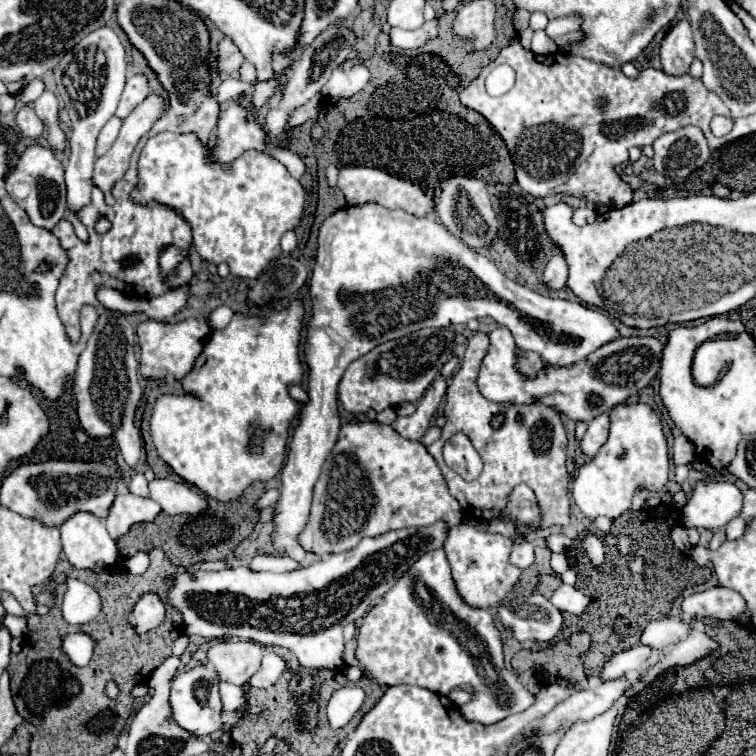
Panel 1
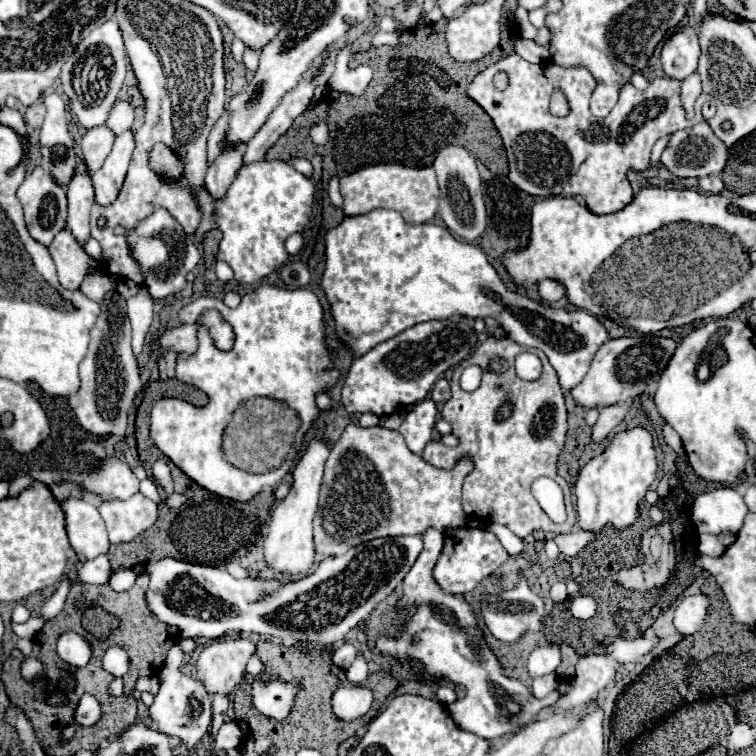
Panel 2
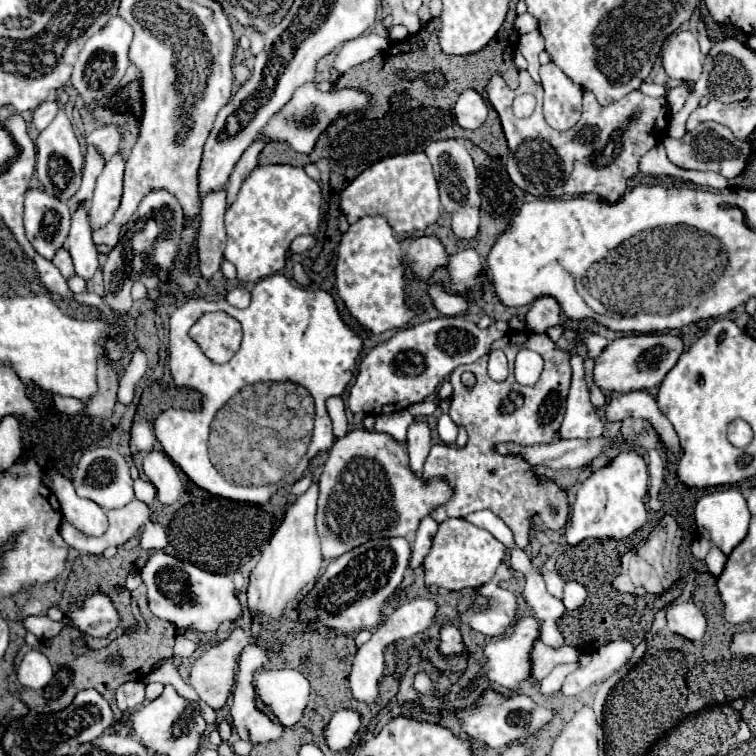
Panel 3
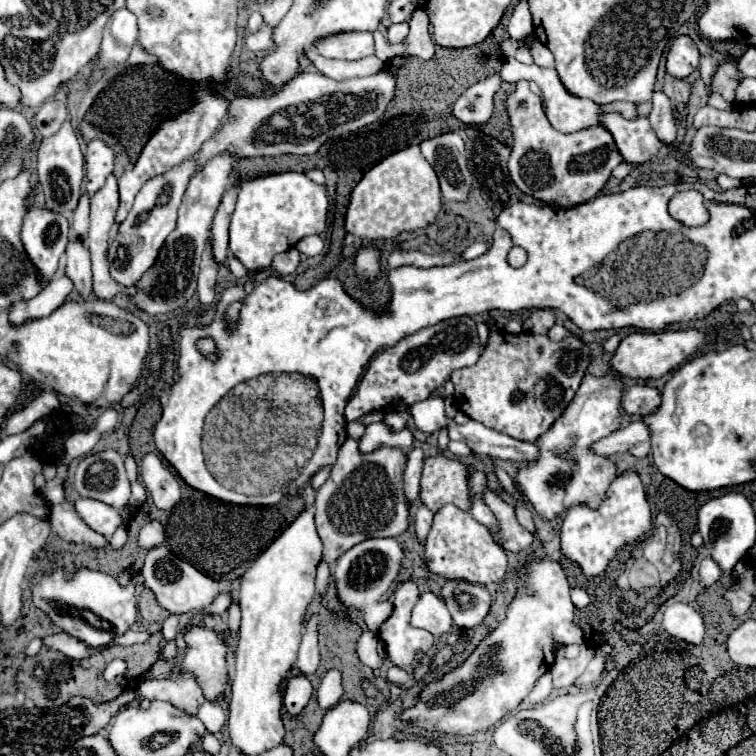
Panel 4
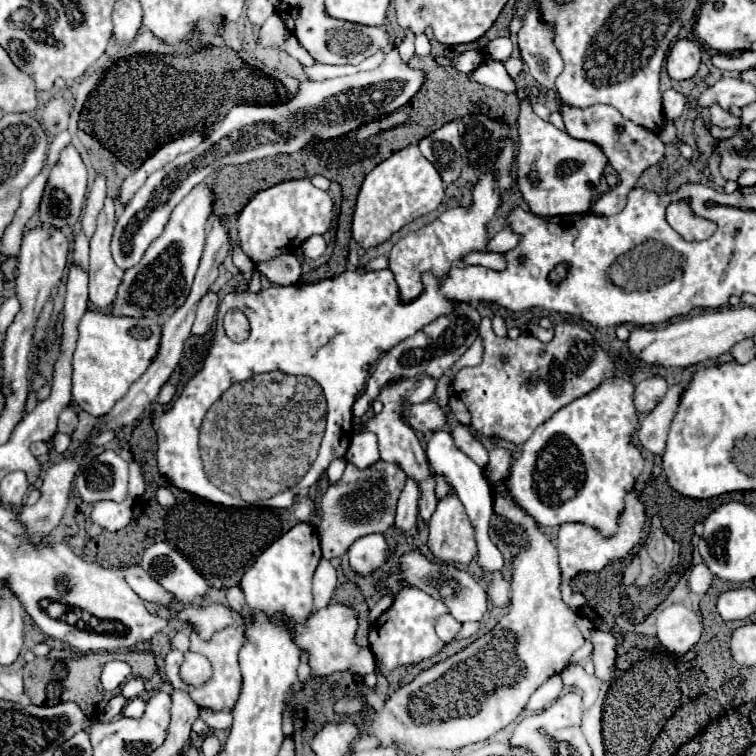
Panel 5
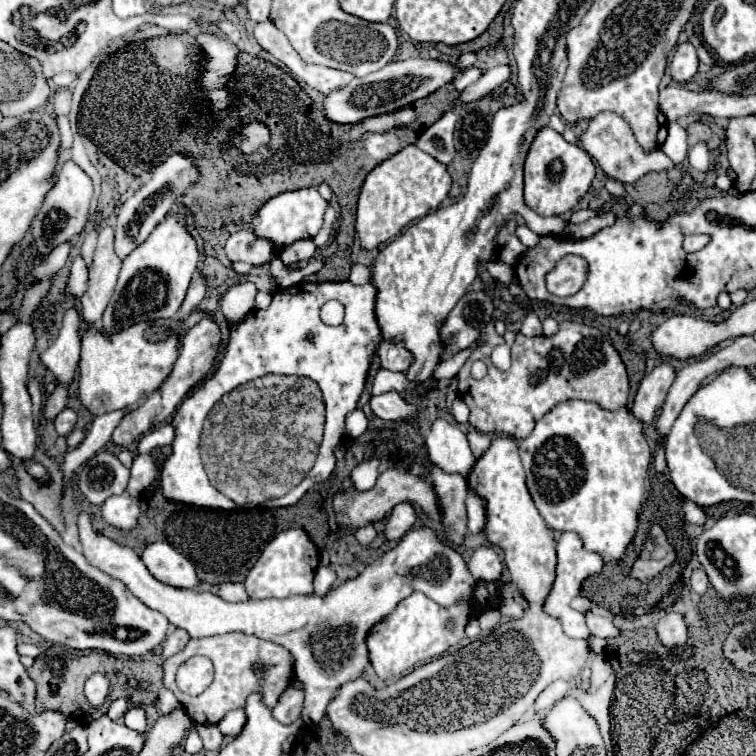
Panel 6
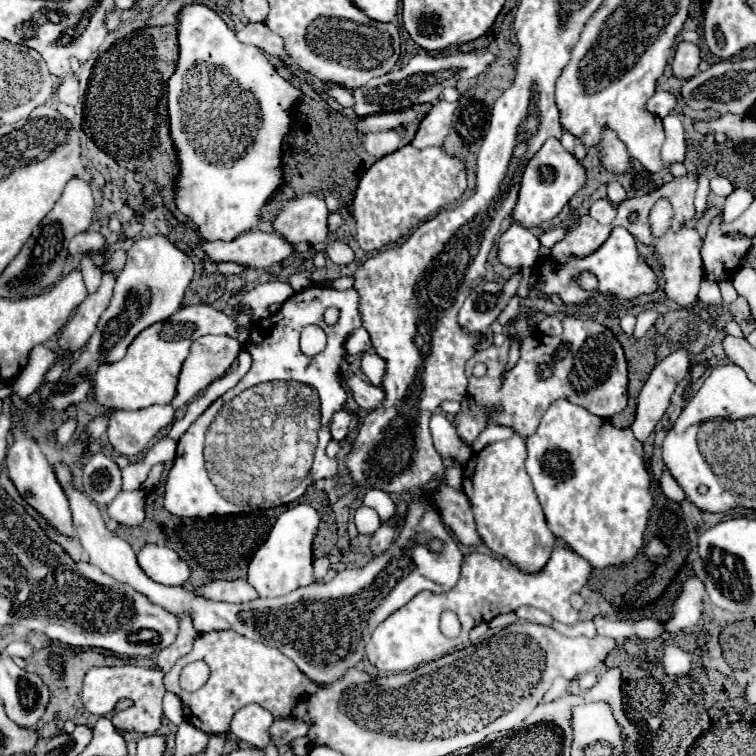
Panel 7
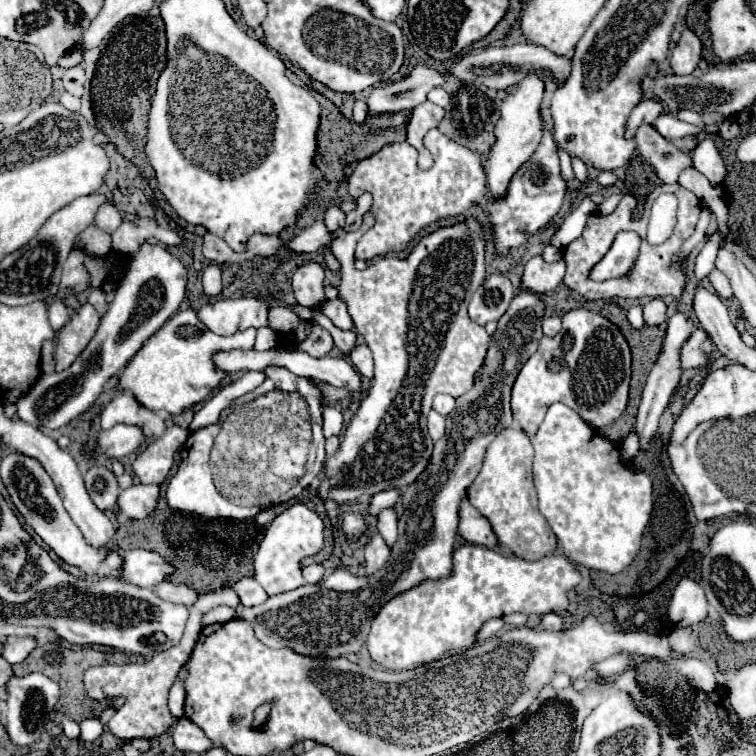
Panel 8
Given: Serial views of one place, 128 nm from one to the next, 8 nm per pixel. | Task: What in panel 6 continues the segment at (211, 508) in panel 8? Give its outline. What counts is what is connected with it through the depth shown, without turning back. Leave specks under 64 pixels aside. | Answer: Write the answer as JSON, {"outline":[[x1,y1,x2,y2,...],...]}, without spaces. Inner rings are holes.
{"outline":[[302,282,292,288,280,288,266,310,256,310,254,318,252,314,248,314,240,324,232,326,226,354,218,370,214,372,212,378,202,382,202,388,194,390,194,394,190,394,180,404,176,416,172,418,172,424,176,428,176,438,172,444,172,454,164,462,160,472,166,500,184,502,200,508,228,510,228,498,208,482,208,472,202,466,198,448,200,430,208,412,224,394,232,392,240,384,246,384,254,378,262,378,266,374,296,374,316,380,326,410,326,428,324,424,320,452,314,468,308,472,308,476,298,488,284,494,284,498,278,498,276,504,292,506,312,484,328,480,336,466,334,448,346,438,344,416,356,408,356,402,364,388,368,366,374,356,374,348,376,344,382,342,380,328,376,328,374,300,376,300,376,290,372,288,370,282,364,286,354,286,350,282,320,282,320,284],[332,298,342,302,346,308,346,316,340,326,326,326,320,320,322,304]]}

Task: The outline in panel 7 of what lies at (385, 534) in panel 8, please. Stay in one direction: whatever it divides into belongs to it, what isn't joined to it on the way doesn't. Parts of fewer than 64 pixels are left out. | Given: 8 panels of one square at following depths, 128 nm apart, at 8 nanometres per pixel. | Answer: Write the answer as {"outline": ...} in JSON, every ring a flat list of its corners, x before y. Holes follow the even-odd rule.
{"outline":[[368,490,366,496,364,496,364,504,368,506,374,506,378,516,380,516,380,522,388,522,390,518,394,518,396,514,396,506,394,506,394,500,390,498,390,494,386,492,380,492,380,490]]}

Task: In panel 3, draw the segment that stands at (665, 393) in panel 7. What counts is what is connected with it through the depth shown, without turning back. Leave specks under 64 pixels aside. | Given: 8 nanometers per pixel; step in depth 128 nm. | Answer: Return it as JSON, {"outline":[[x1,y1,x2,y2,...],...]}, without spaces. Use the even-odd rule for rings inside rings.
{"outline":[[634,390,612,398,606,408,606,420,624,420,624,418,644,418,652,424,662,420,662,412,656,406,654,396,648,390]]}

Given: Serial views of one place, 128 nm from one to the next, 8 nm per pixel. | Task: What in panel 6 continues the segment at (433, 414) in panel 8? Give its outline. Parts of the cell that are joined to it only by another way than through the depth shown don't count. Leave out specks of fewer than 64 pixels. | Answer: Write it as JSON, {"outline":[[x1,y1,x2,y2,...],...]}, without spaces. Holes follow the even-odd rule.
{"outline":[[436,418,426,440,428,454,436,466,444,468,444,472,460,472,464,478,468,476,476,458,470,452,468,438,462,428,444,418]]}

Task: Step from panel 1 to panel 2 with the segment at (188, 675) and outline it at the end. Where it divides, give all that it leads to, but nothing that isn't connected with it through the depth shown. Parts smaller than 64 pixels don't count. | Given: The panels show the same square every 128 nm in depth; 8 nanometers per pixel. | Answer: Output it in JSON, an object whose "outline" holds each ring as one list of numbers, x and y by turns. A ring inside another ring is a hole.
{"outline":[[170,654,158,672,160,676,160,690,154,698,154,704,148,708,152,728,180,740,190,752,196,748,196,744,202,740,202,736,208,732,208,726,212,722,212,704,208,692,204,692,204,684,200,684,198,678,186,676,180,672,178,660,172,660]]}

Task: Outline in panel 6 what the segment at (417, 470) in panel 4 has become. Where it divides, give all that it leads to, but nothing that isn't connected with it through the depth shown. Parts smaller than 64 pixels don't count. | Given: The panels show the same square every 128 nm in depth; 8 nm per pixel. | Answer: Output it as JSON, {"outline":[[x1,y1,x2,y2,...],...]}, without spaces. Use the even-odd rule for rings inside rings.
{"outline":[[398,504,390,516,386,518,386,526,384,526,384,540,392,542,392,540,400,540,416,522,416,514,412,504]]}

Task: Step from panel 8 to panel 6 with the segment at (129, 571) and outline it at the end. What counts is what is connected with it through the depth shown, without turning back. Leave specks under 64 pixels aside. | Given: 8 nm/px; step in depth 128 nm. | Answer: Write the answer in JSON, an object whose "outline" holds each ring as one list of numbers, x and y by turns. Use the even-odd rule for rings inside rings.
{"outline":[[168,542,148,544,142,552,142,562,150,570,150,574,174,588,194,588,198,586,194,564,178,554]]}

